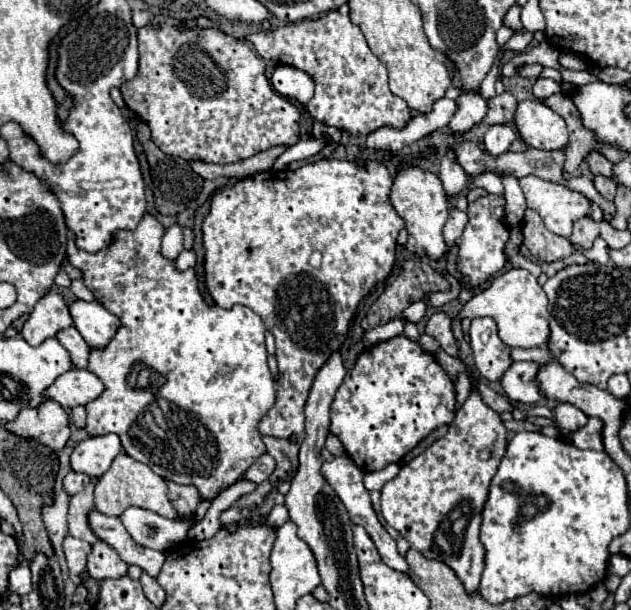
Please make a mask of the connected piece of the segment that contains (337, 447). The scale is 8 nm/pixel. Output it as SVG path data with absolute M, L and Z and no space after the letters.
M328 434L328 438L326 438L326 450L328 450L330 454L334 454L334 456L344 456L344 454L346 454L342 442L340 442L334 434Z

